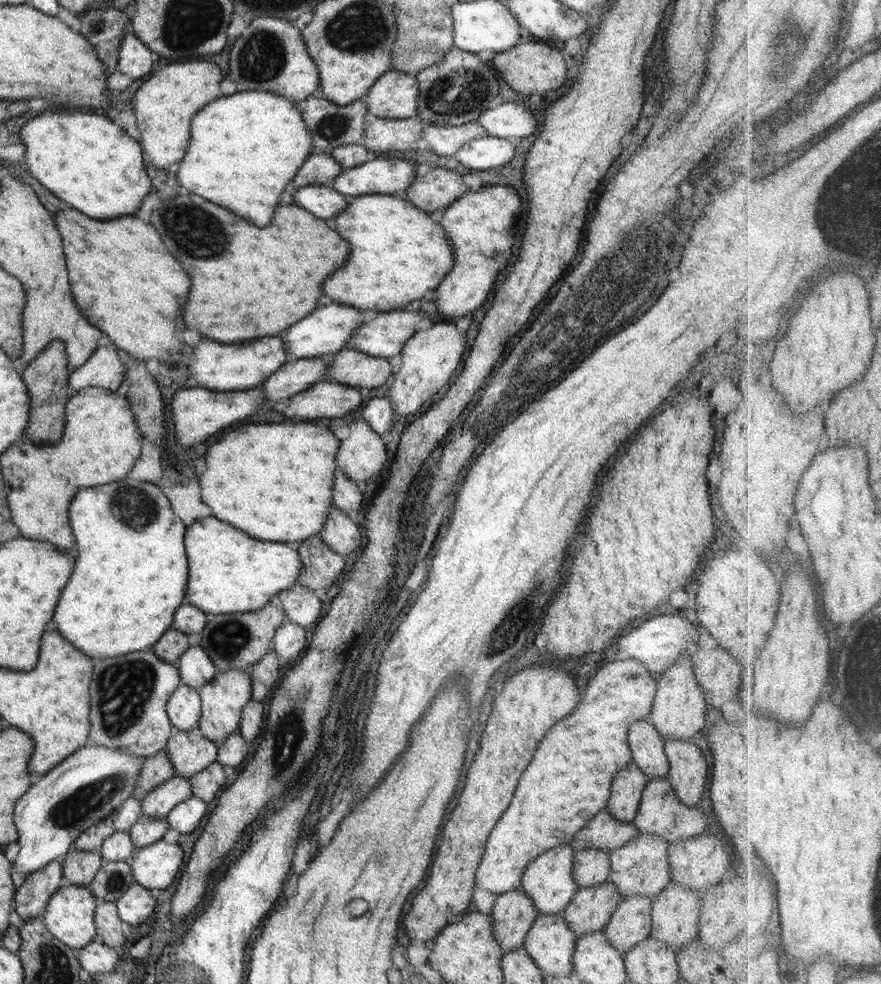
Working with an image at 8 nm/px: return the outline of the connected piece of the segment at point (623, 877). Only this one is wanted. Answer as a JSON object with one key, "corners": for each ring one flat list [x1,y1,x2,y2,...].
{"corners":[[646,833,639,834,623,847,609,851,610,876,608,881,616,886,622,898,634,895,654,897,671,884,672,877,670,877,670,863,668,863,669,843,659,836]]}

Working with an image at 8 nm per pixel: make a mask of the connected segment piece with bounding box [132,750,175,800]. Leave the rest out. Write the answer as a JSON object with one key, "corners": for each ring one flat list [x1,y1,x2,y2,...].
{"corners":[[165,750,158,753,157,756,149,757,143,760,143,766,136,780,132,797,142,800,156,786,171,780,174,776,175,769]]}

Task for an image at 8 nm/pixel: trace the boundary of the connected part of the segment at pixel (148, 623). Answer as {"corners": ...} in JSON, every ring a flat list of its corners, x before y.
{"corners":[[127,476,124,480,118,480,114,484,104,484,98,488,82,488,72,498,70,508,68,509,68,524,74,532,76,548,78,548,78,556,76,556,76,566,74,572,66,584,66,588,62,590,60,602,56,606,54,612,54,624,56,630,70,642,74,644,80,652,84,652,90,658,112,658,112,656,120,656,120,654,128,654,128,652,136,652,136,650,146,650,153,644,156,644,160,637,172,626,172,616,176,612,178,606,182,606,184,602,184,594,186,594,186,580,188,580,188,560,186,560,186,552,184,552,184,537,186,536,186,525,174,513,170,506,170,501,162,493,160,488,148,481,136,480]]}

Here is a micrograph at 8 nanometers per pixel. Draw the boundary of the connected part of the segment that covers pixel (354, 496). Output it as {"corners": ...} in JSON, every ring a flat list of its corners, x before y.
{"corners":[[336,469,336,477,334,477,332,496,334,496,333,505,352,518,362,510,362,502,364,502,363,487,356,484,338,469]]}

